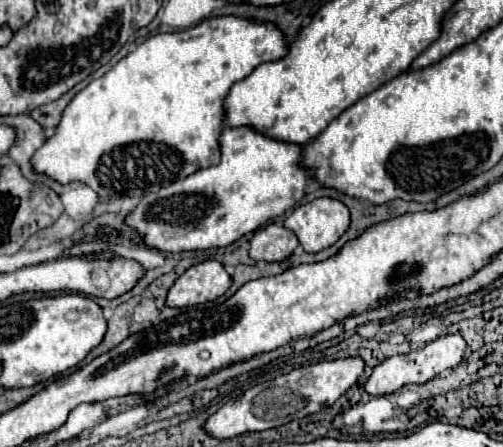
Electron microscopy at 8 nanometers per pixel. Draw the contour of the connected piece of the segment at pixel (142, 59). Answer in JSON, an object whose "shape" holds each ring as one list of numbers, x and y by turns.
{"shape":[[213,16,207,18,203,22,199,22,193,28,181,30,181,32,165,32,165,34,157,34,147,38,143,44,137,46,135,52,127,54,125,58,121,58,109,72,105,72,101,78,93,80,87,88,83,88,65,108,63,118,55,130,55,134,45,142,45,146,41,146,35,152,33,158,33,166,37,172,43,172,47,176,51,176,53,180,67,184,67,182,75,182,81,180,87,186,91,186,101,200,111,200,111,198,119,198,119,196,143,196,147,190,149,192,157,192,163,186,173,184,175,180,187,178,189,174,197,172,199,168,207,168,211,166,211,162,217,160,219,154,219,136,221,130,225,126,225,96,229,94,231,86,239,80,243,80,245,76,249,76,261,62,275,62,281,60,287,54,287,42,283,32,271,24,271,22,255,22,255,20,245,20,245,18,237,18,237,16]]}

